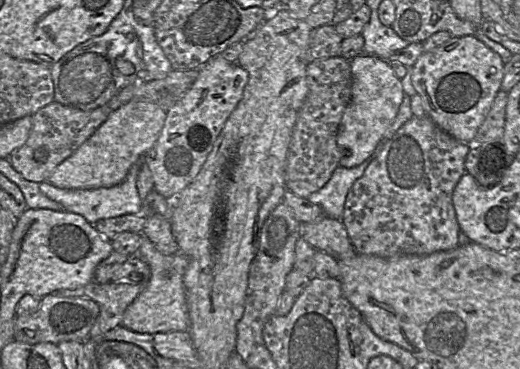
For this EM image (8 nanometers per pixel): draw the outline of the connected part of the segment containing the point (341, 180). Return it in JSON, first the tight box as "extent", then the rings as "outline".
{"extent":[307,137,388,220],"outline":[[[382,137],[373,153],[361,164],[352,168],[339,165],[329,181],[321,189],[309,195],[307,199],[320,206],[327,217],[341,220],[349,190],[354,182],[363,175],[368,165],[376,158],[374,155],[387,141],[388,139]]]}

